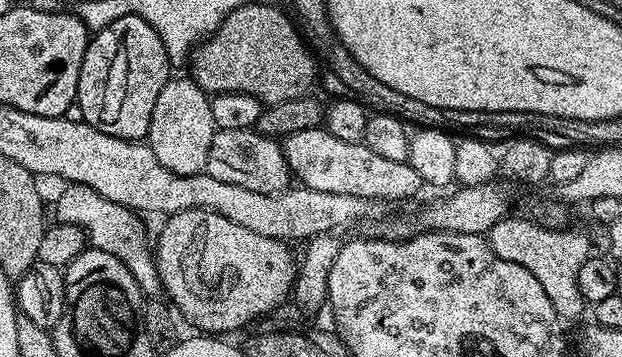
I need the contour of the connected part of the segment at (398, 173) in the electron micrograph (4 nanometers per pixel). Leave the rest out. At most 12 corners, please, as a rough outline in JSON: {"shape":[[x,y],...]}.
{"shape":[[324,126],[284,136],[300,186],[382,201],[423,187],[409,163]]}

